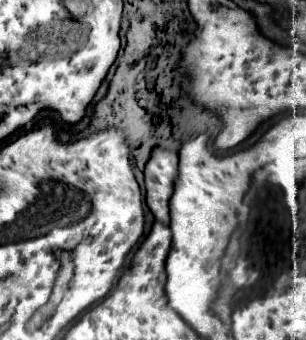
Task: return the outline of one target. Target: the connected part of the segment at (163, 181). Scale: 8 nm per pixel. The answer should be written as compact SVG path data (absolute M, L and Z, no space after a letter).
M154 148L150 160L144 168L144 184L146 184L146 204L156 216L156 220L168 224L168 196L172 194L172 180L176 178L176 152Z

